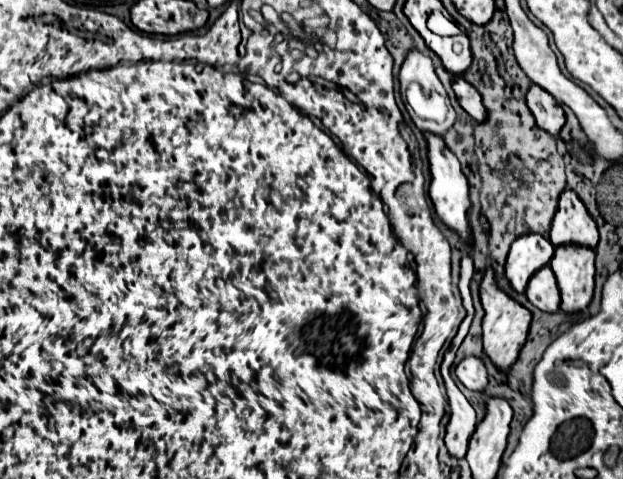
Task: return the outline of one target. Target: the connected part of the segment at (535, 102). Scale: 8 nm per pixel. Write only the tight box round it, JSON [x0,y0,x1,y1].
[526,84,566,136]

